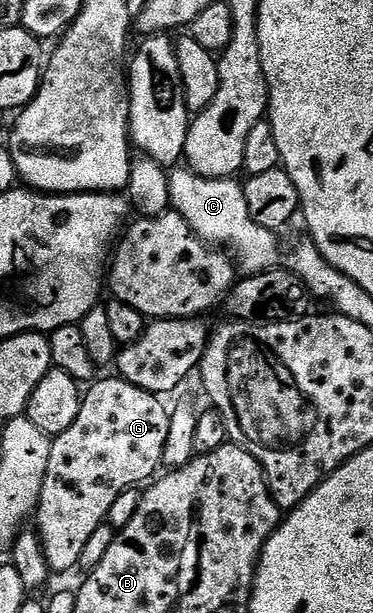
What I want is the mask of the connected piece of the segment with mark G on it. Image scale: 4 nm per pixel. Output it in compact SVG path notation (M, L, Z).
M120 376L113 377L99 377L83 393L76 420L50 444L48 472L36 511L36 533L55 575L78 566L92 532L109 519L106 517L118 497L133 486L149 483L162 466L170 423L168 406L159 395L144 392Z

